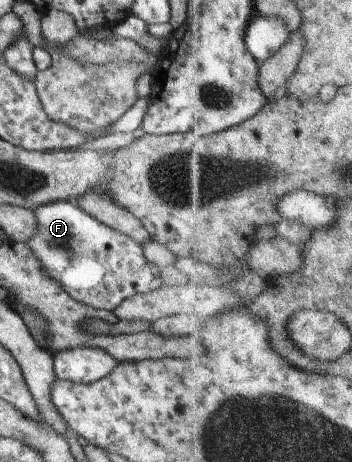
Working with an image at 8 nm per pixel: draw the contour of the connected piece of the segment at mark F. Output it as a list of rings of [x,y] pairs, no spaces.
[[[70,200],[42,205],[32,212],[38,230],[26,244],[70,298],[113,312],[124,299],[161,286],[160,268],[146,260],[139,244],[106,228]]]

